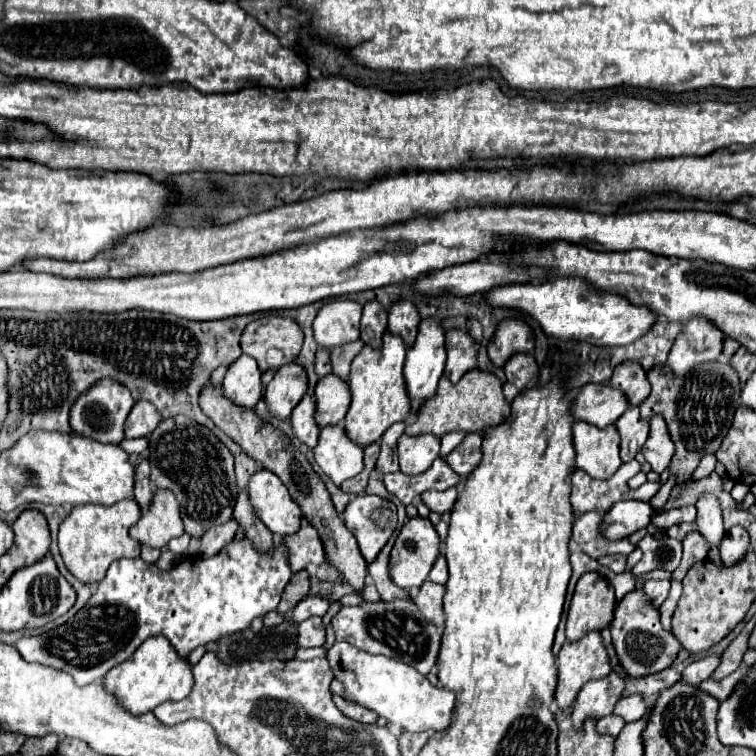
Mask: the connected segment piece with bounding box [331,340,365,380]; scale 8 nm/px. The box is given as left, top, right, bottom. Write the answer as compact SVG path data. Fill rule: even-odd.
M355 340L347 346L339 346L339 350L331 350L331 364L333 364L333 374L341 376L343 380L347 380L349 376L349 368L351 368L351 362L353 358L361 352L363 348L363 340Z

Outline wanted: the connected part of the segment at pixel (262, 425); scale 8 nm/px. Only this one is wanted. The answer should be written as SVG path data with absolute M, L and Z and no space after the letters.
M211 380L203 384L203 390L199 394L199 406L215 422L215 426L221 428L227 436L231 436L233 442L239 444L253 460L257 460L263 468L271 470L273 474L281 478L281 482L289 488L289 494L293 496L293 500L301 506L303 516L309 518L311 524L317 528L325 546L325 552L327 552L327 562L343 574L343 580L347 584L351 584L353 588L363 588L365 576L367 576L367 562L359 554L357 540L345 528L345 522L337 514L323 480L317 476L317 472L307 462L307 458L295 448L295 444L279 428L261 420L255 410L243 410L241 406L235 406L231 400L227 400L223 394L223 386L213 384Z

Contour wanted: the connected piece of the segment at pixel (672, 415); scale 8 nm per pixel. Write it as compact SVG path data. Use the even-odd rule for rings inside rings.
M665 362L665 364L655 364L647 372L647 378L651 382L651 394L639 406L641 416L645 420L651 420L653 414L665 418L669 426L669 434L677 446L677 452L673 454L671 460L671 476L677 478L677 484L687 484L691 482L691 474L699 466L701 456L719 450L733 422L733 414L741 406L739 376L729 364L705 362L703 366L695 366L691 374L685 374L683 378L675 378L675 374L671 374L671 368Z

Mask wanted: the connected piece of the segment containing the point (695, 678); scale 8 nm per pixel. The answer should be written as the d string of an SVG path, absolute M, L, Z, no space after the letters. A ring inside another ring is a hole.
M707 654L705 658L699 658L699 660L691 662L683 670L683 680L687 684L691 684L691 686L697 686L699 682L707 680L715 672L715 668L719 666L719 662L721 662L721 656L719 654Z

